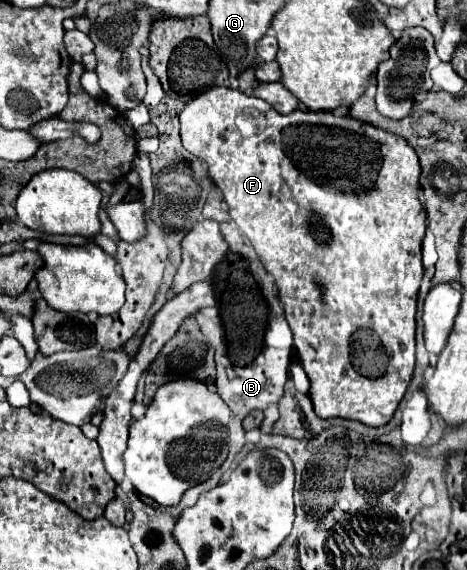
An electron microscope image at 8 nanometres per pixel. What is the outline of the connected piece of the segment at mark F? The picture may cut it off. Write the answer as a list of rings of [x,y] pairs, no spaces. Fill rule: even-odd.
[[[209,88],[195,96],[179,114],[181,118],[181,140],[187,152],[201,158],[209,166],[209,176],[215,186],[223,192],[225,202],[229,206],[231,220],[239,226],[239,230],[253,244],[261,264],[275,278],[279,288],[279,300],[285,306],[285,318],[293,330],[295,350],[299,352],[299,360],[311,380],[309,398],[313,402],[315,414],[319,418],[351,418],[359,420],[367,426],[383,426],[391,420],[397,410],[415,366],[415,308],[417,308],[417,292],[419,282],[423,278],[423,262],[421,262],[421,242],[427,228],[427,214],[421,210],[419,194],[419,160],[413,152],[413,146],[403,136],[393,136],[381,128],[365,124],[361,120],[353,120],[351,116],[335,116],[331,112],[301,112],[293,110],[291,114],[279,114],[261,98],[245,96],[235,88]],[[239,116],[253,116],[263,124],[253,128],[251,134],[241,134],[237,126]]]

